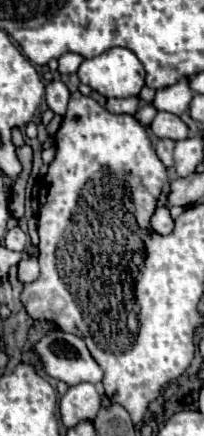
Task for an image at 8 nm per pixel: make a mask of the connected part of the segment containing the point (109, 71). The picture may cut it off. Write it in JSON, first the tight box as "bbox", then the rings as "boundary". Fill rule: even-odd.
{"bbox":[78,47,144,97],"boundary":[[[114,47],[98,57],[84,59],[78,77],[104,97],[132,97],[144,87],[144,69],[126,47]]]}

